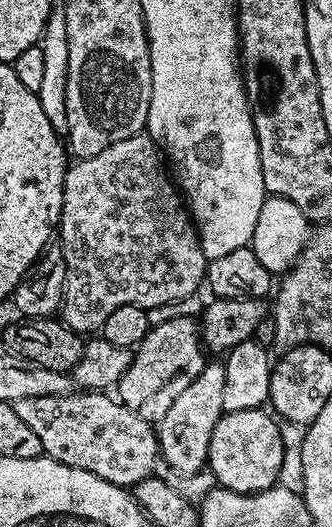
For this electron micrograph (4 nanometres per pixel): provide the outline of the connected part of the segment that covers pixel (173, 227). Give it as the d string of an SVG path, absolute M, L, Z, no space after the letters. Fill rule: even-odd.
M146 133L126 137L126 141L114 141L114 145L102 149L102 153L76 159L69 166L64 175L58 242L68 266L64 301L58 315L77 333L99 332L106 317L110 317L114 309L122 309L122 305L153 309L190 298L205 282L210 262L202 253L200 235L185 200L170 178L165 156Z

